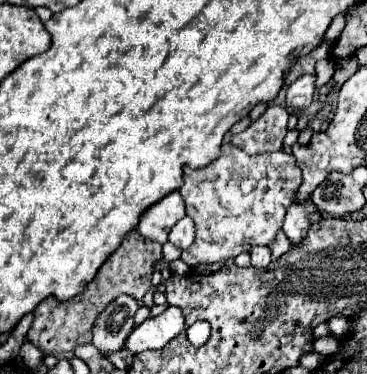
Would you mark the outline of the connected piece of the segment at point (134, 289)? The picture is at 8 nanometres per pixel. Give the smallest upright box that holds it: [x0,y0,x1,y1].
[26,231,162,355]

